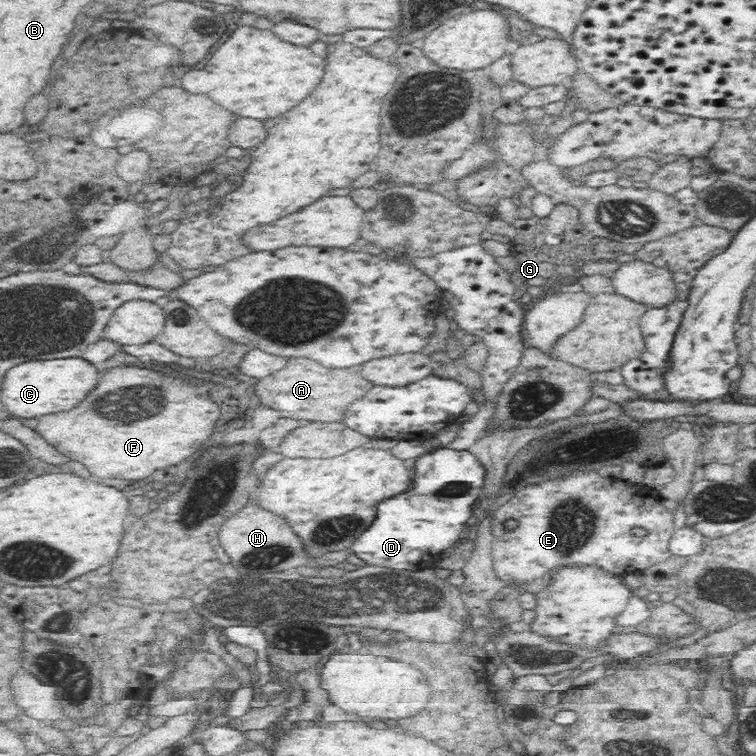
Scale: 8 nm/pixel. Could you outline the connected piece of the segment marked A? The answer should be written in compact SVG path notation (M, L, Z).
M290 358L286 368L269 374L256 384L256 394L262 404L282 412L282 416L286 418L310 420L310 422L318 420L334 422L342 420L348 404L366 394L366 390L372 390L372 386L374 384L370 382L368 386L368 382L356 370L330 370L314 360Z

